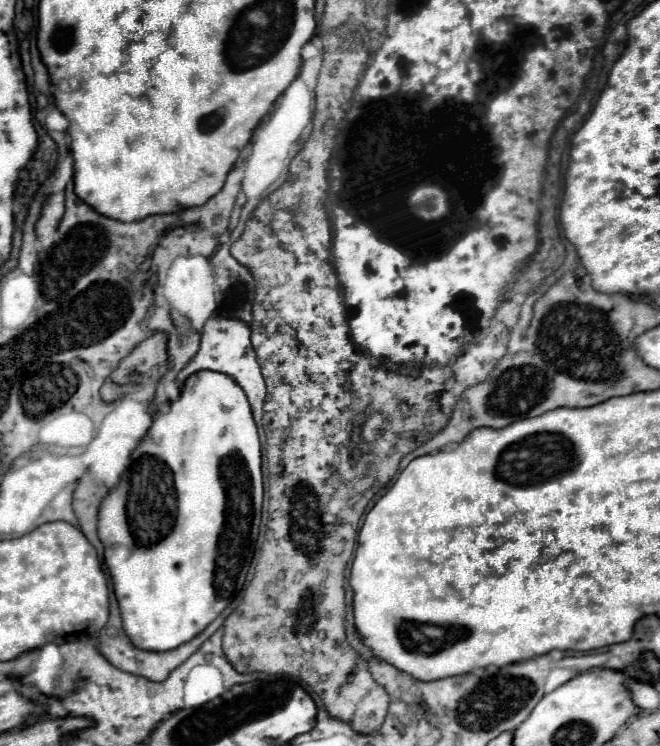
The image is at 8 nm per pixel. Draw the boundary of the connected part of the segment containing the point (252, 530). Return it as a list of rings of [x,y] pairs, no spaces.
[[[199,370],[191,374],[177,400],[169,404],[167,412],[157,412],[153,418],[151,428],[147,430],[147,436],[139,442],[139,446],[131,454],[131,464],[127,472],[121,476],[119,484],[109,490],[109,494],[103,498],[99,506],[99,522],[97,522],[97,532],[99,540],[105,548],[103,558],[105,566],[111,574],[111,582],[115,588],[115,596],[121,608],[121,618],[123,618],[123,630],[125,634],[137,644],[137,648],[145,650],[169,650],[177,648],[179,644],[191,640],[201,632],[209,622],[213,622],[229,604],[231,600],[241,592],[251,558],[253,558],[253,548],[255,540],[259,534],[259,522],[261,522],[261,502],[263,502],[263,482],[261,482],[261,444],[259,444],[259,434],[257,426],[251,414],[249,400],[243,392],[243,388],[235,382],[235,378],[223,374],[223,372],[213,372],[213,370]]]

